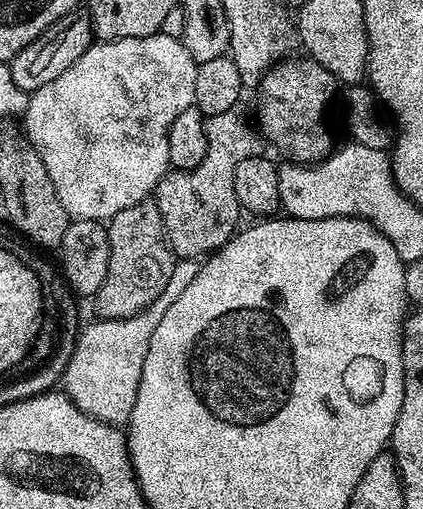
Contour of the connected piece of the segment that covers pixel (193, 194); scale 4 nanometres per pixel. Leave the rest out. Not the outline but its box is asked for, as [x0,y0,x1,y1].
[153,109,265,260]

